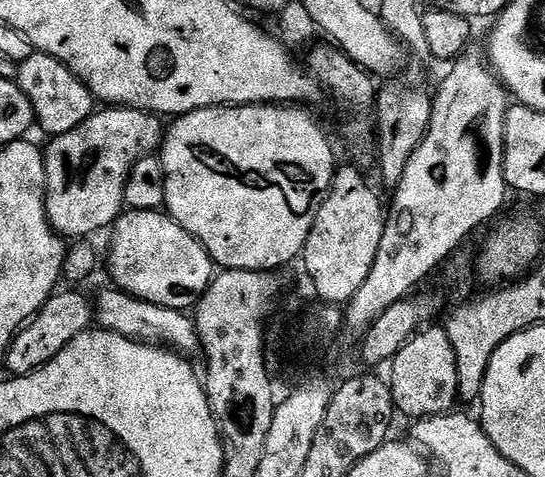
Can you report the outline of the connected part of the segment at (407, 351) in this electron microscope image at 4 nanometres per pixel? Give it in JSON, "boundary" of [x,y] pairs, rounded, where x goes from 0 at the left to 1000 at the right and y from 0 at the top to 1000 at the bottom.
{"boundary":[[[780,686],[761,698],[716,759],[721,845],[736,868],[741,864],[754,878],[806,874],[809,866],[824,864],[835,851],[829,847],[839,847],[844,828],[833,727],[818,692],[811,686],[793,688]]]}

